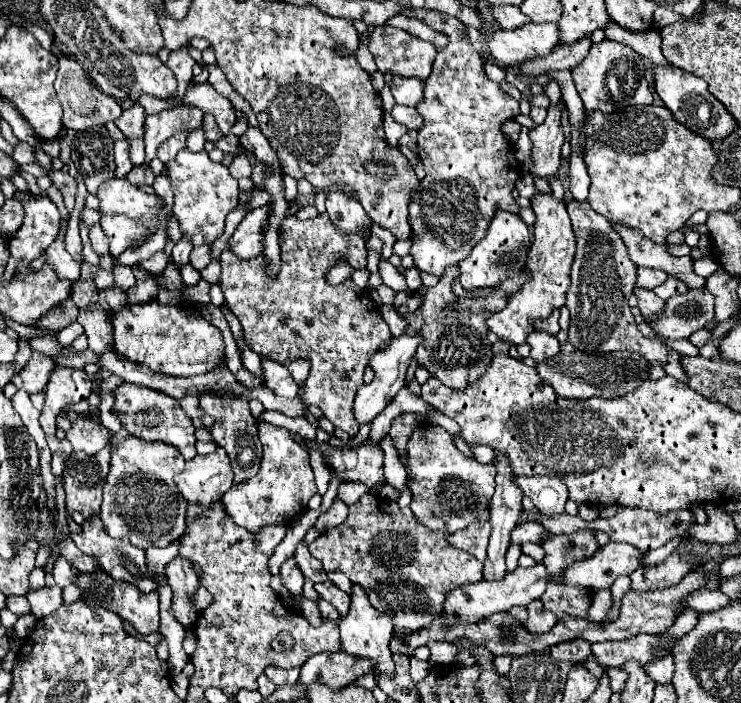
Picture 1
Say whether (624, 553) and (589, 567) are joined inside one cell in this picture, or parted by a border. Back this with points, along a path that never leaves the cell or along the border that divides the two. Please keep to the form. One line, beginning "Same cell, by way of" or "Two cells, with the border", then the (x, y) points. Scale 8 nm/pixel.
Same cell, by way of (604, 558)

